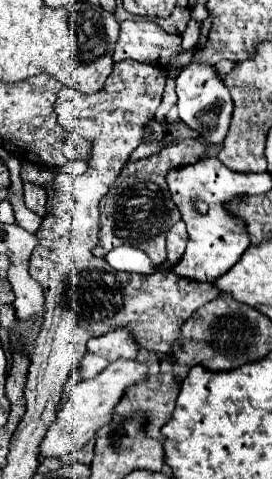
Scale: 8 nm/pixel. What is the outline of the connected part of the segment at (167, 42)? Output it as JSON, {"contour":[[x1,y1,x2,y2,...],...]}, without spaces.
{"contour":[[123,21,115,45,115,61,135,59,151,65,165,65,181,49,181,37,165,33,153,21]]}

